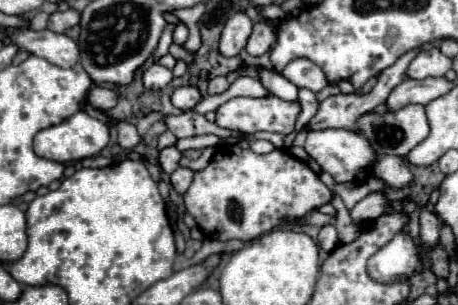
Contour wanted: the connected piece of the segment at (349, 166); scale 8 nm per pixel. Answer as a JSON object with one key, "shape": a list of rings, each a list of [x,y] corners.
{"shape":[[[329,128],[329,130],[311,130],[307,134],[307,142],[305,142],[305,150],[307,154],[319,162],[319,166],[329,172],[337,182],[351,182],[355,180],[363,180],[367,176],[367,166],[371,168],[371,162],[377,158],[377,154],[373,152],[373,148],[369,148],[369,142],[363,136],[357,136],[357,132],[353,130],[343,130],[343,128]]]}

